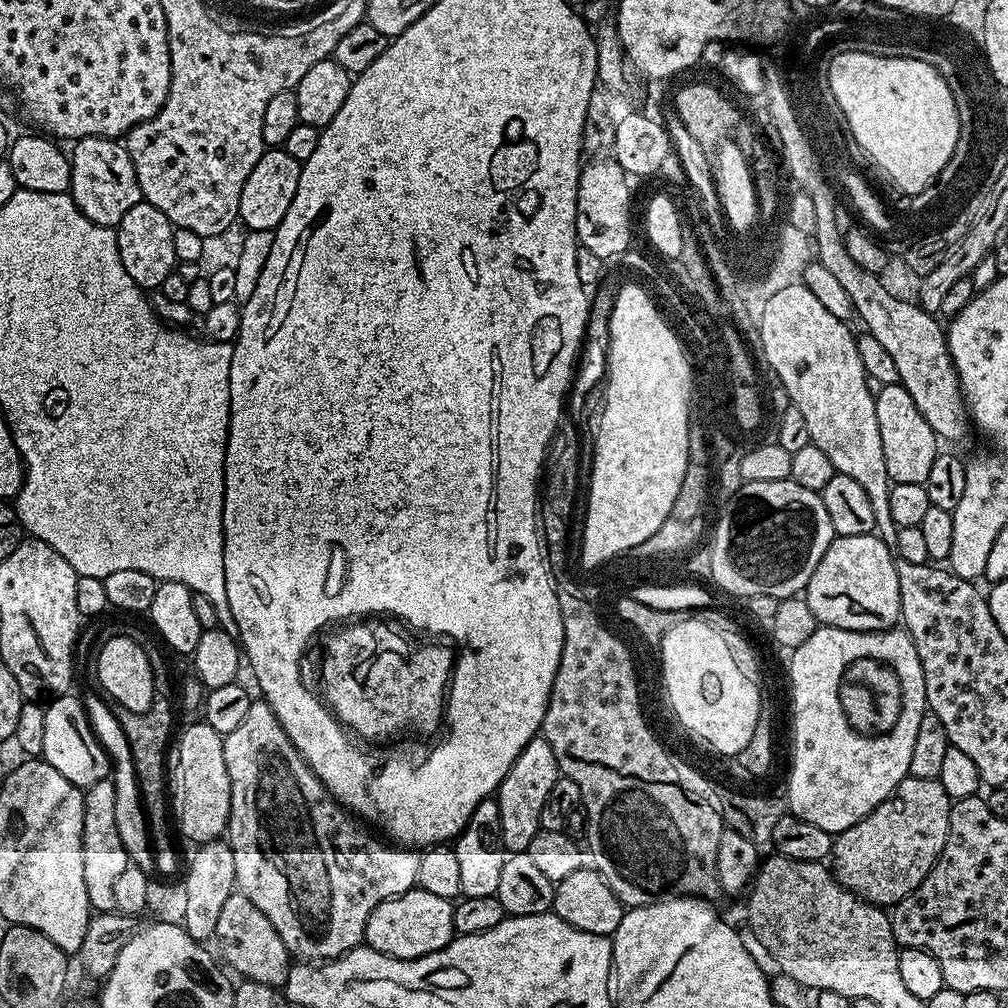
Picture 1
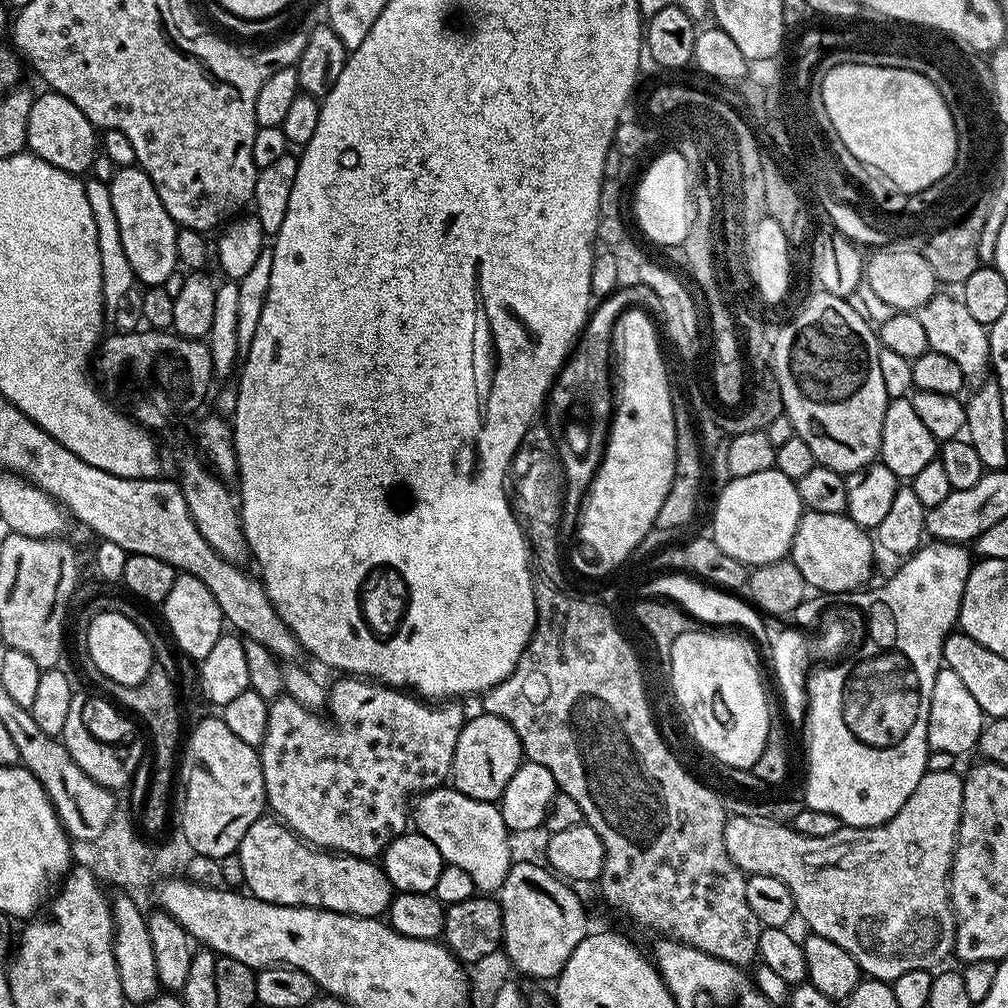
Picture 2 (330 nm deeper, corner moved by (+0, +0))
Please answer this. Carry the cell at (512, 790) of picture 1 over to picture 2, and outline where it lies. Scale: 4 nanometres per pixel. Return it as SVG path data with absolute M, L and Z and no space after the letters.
M479 715L473 720L472 717L465 719L458 734L458 746L454 746L450 784L472 799L496 802L509 785L510 778L514 778L514 770L518 770L525 754L518 734L514 734L510 722L497 716Z

